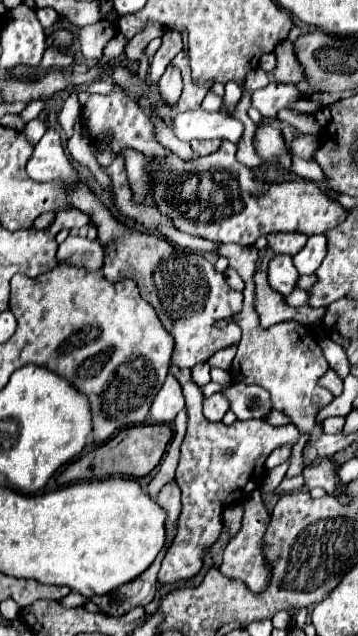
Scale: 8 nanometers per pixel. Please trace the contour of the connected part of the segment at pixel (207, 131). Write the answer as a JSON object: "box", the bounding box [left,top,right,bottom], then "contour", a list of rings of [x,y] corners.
{"box":[173,111,243,143],"contour":[[[193,111],[179,112],[173,119],[176,132],[183,132],[181,139],[225,139],[231,143],[239,143],[243,135],[243,123],[233,119],[231,115],[223,115],[221,111]]]}

